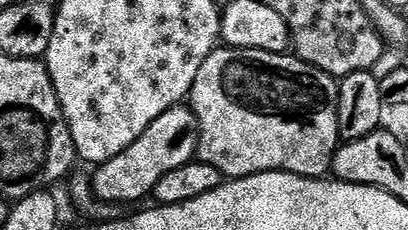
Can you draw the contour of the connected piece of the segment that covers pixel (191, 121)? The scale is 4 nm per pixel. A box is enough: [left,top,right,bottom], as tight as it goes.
[93,106,199,206]

